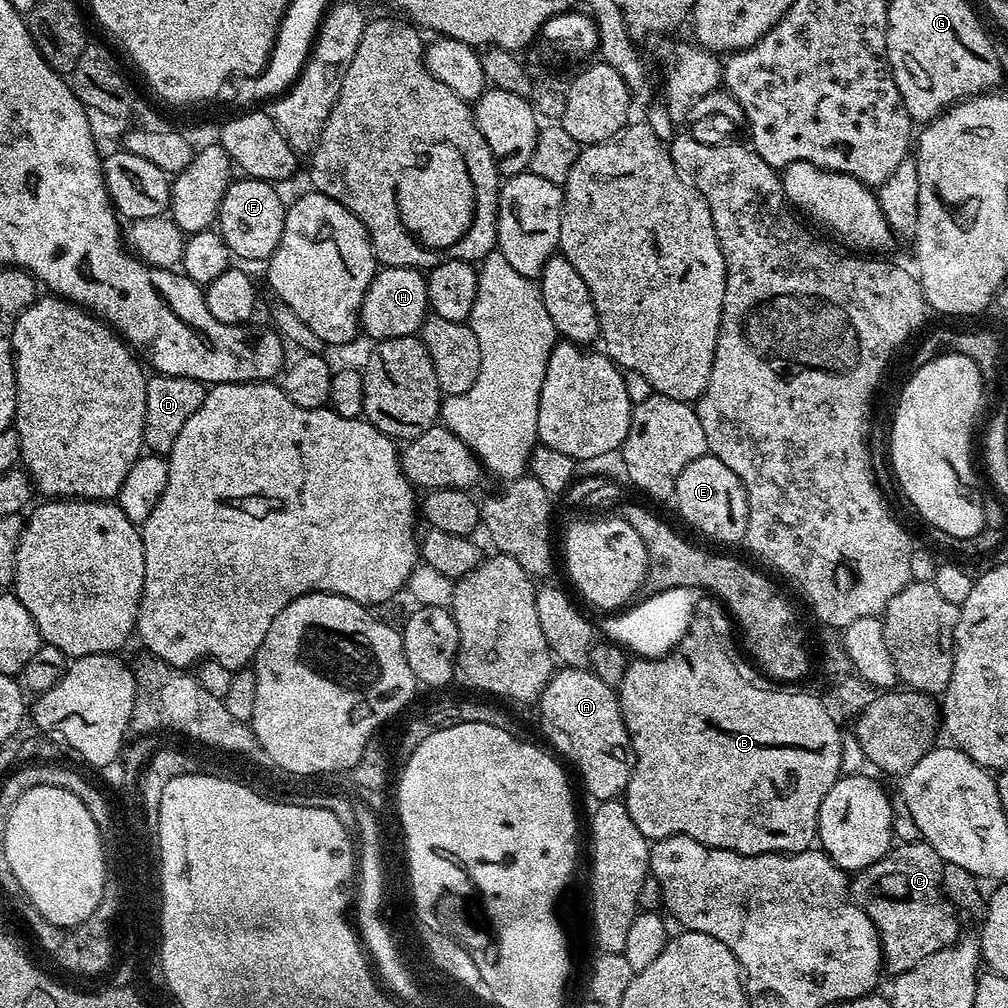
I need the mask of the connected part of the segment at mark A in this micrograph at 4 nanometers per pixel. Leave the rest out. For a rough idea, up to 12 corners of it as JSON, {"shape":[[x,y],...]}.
{"shape":[[553,671],[540,716],[573,748],[593,801],[623,797],[636,765],[617,689]]}

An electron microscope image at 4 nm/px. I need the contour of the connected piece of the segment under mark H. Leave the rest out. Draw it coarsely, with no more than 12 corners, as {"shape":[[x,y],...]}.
{"shape":[[381,267],[360,327],[372,342],[414,336],[429,312],[421,269]]}

